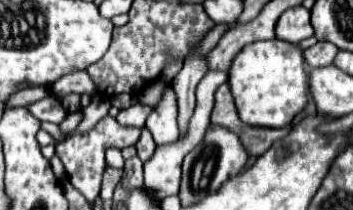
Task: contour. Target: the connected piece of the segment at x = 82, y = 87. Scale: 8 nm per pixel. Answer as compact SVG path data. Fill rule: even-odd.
M75 71L71 75L61 77L59 83L55 83L51 87L51 91L53 93L59 93L59 99L65 97L67 93L87 93L87 95L95 95L95 83L87 75L87 71Z

